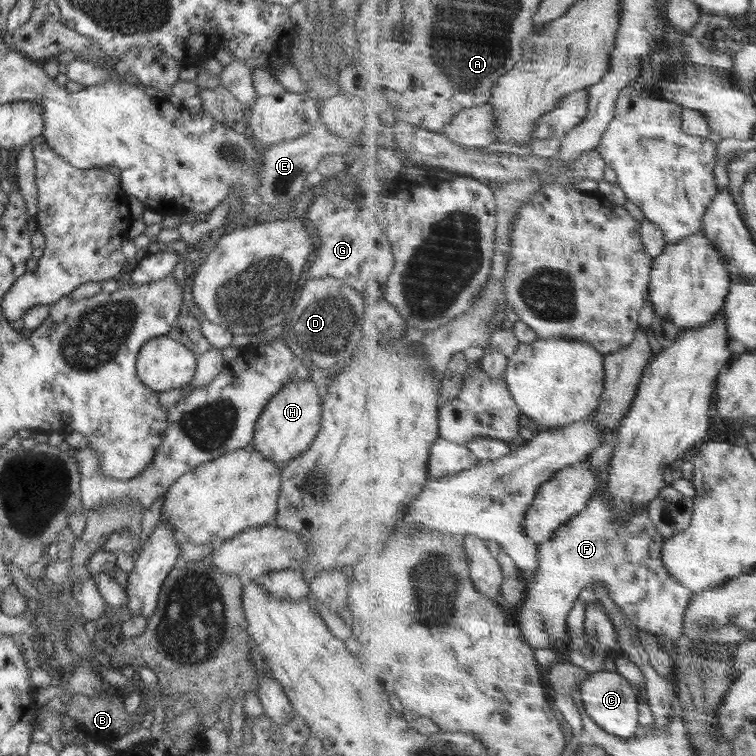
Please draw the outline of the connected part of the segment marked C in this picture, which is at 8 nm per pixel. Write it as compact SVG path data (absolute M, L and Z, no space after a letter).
M600 672L581 684L582 702L592 719L606 731L630 739L641 727L641 709L635 683L618 672Z

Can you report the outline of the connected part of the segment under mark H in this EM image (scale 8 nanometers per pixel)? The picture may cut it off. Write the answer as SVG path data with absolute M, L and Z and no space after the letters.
M311 378L284 385L259 415L253 428L254 438L251 447L278 464L284 464L282 462L303 454L321 429L322 403L323 397L320 396L318 385Z

